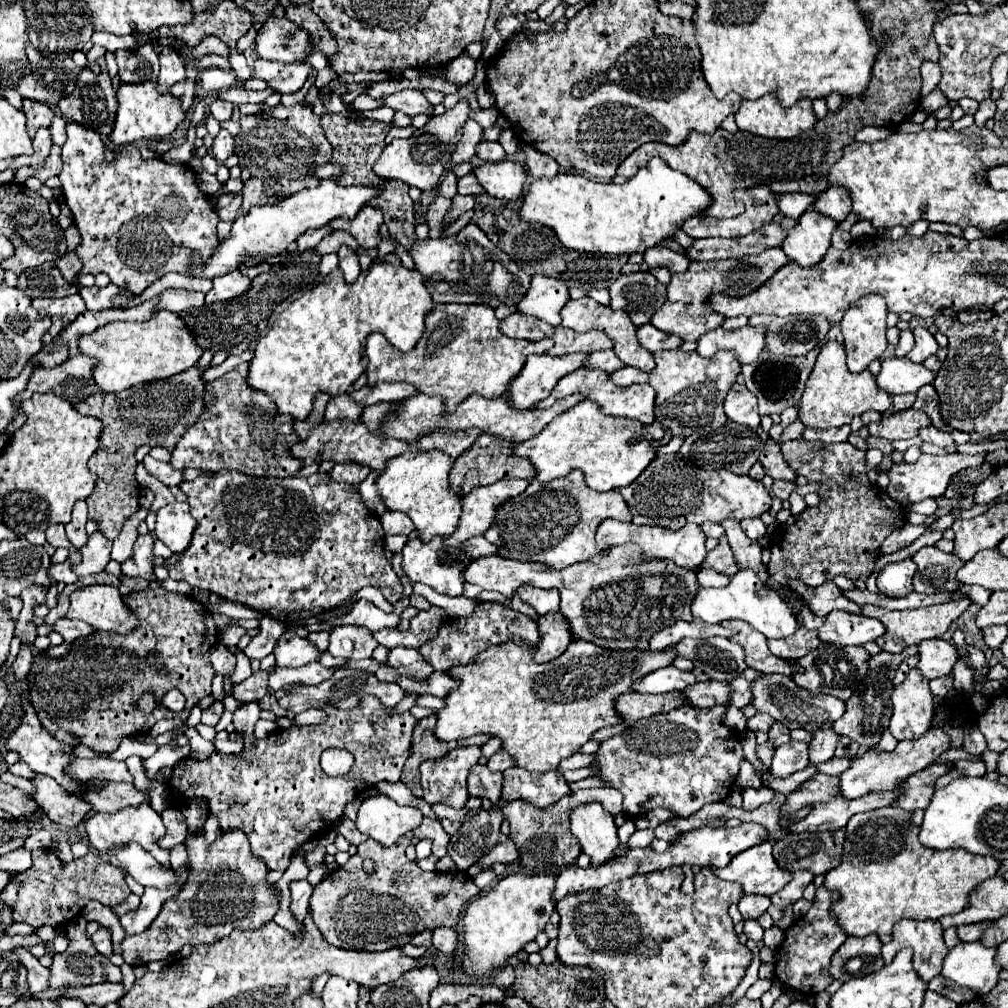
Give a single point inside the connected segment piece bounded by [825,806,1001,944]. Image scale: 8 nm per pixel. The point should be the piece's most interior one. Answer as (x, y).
(886, 875)

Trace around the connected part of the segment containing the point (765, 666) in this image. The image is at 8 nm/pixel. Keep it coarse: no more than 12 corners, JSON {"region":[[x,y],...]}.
{"region":[[753,630],[739,636],[747,666],[763,674],[793,676],[799,664],[777,658],[767,638]]}

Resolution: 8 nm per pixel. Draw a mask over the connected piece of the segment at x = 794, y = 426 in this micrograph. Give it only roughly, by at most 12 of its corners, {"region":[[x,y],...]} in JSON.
{"region":[[801,420],[791,422],[781,434],[781,442],[801,438],[805,426]]}

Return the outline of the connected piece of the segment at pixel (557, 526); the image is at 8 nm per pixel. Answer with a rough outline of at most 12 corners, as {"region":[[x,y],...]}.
{"region":[[583,472],[533,480],[485,538],[501,556],[567,568],[599,554],[619,492]]}

